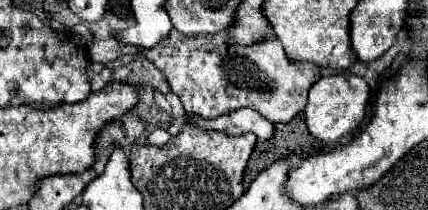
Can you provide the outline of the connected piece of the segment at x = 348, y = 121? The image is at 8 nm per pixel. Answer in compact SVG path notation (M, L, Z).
M332 74L322 76L316 84L312 84L308 94L308 106L306 106L306 126L310 134L324 144L336 146L342 142L342 138L352 136L354 130L360 128L360 124L366 118L366 106L370 102L370 86L364 78L354 74Z

